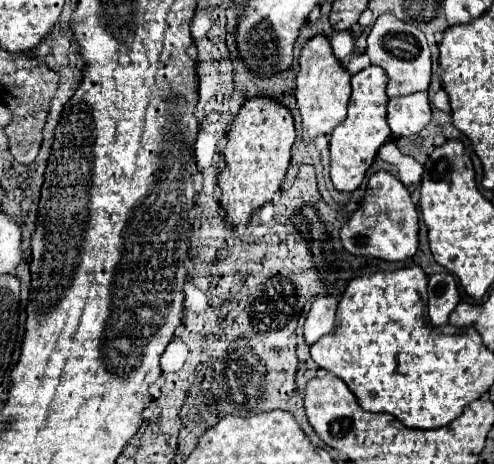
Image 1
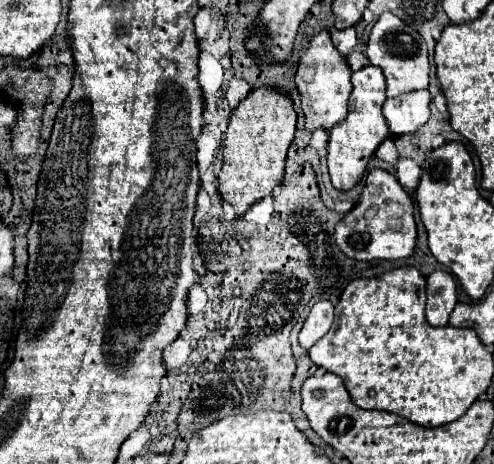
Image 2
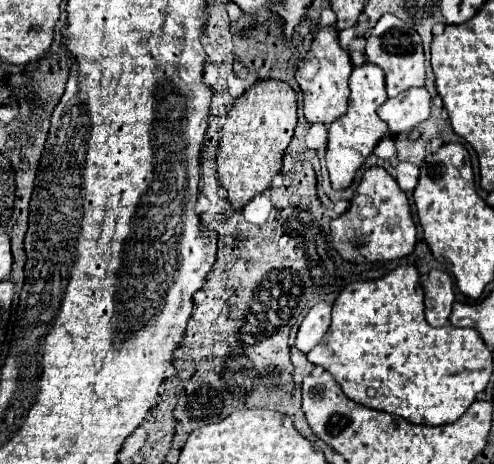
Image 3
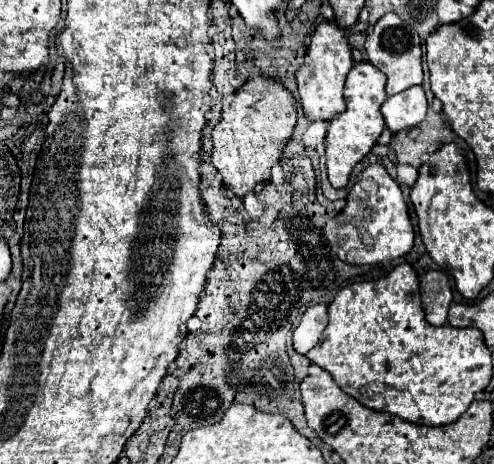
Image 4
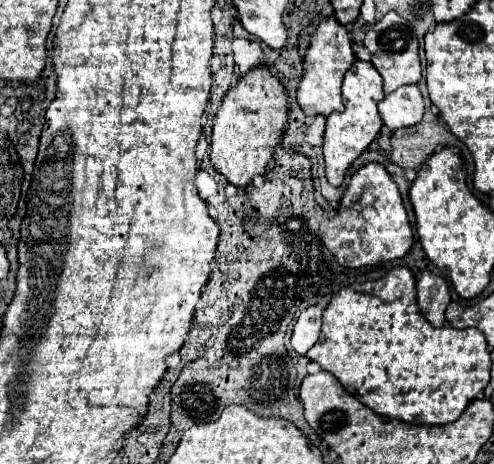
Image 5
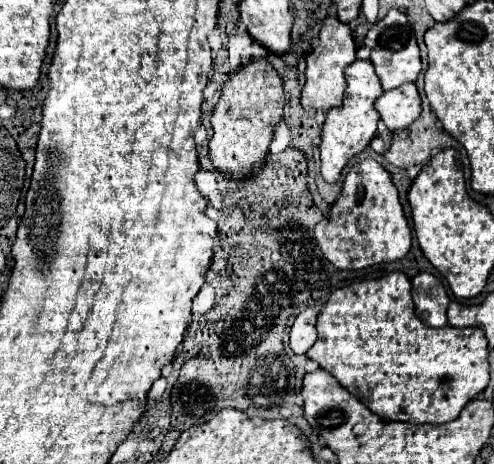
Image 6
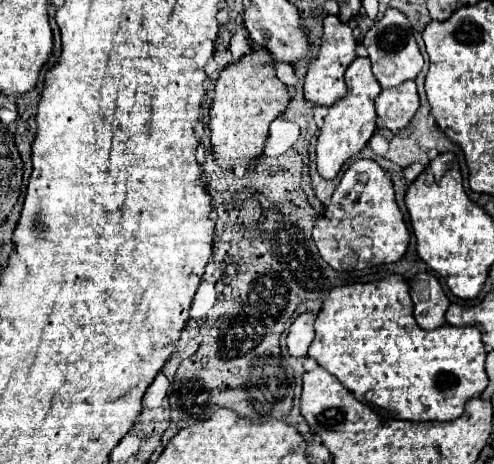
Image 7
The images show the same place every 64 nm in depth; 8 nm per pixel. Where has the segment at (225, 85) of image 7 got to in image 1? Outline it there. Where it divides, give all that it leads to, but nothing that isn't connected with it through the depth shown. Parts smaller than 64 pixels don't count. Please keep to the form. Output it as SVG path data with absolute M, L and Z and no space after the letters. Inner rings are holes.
M254 96L240 106L240 112L230 124L228 144L224 148L226 168L218 174L218 186L222 190L220 204L234 226L240 222L246 224L256 208L272 200L290 164L294 136L294 118L284 104L272 98Z

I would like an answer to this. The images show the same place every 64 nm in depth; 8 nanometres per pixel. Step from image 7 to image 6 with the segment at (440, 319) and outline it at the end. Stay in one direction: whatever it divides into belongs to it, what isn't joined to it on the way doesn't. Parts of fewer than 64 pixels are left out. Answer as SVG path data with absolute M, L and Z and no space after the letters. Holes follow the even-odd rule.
M422 272L412 278L412 298L416 304L416 316L422 320L422 324L432 328L446 324L446 308L450 298L434 274Z

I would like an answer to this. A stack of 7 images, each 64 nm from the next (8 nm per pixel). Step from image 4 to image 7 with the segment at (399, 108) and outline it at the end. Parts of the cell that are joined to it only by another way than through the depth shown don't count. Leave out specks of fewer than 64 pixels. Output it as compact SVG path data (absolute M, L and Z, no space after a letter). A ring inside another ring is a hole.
M404 82L396 88L382 90L376 98L376 112L388 130L404 128L416 114L420 102L416 82Z

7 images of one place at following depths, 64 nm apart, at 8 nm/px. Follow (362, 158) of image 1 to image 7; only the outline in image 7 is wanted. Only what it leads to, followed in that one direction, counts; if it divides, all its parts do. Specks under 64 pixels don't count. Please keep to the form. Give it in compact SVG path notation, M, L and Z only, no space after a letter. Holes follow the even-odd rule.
M356 58L348 70L346 70L346 86L348 92L342 100L330 106L328 116L324 118L324 124L318 134L318 144L316 144L316 170L322 178L332 180L342 164L356 156L370 140L370 136L376 132L376 110L374 110L374 100L382 92L378 80L374 78L370 70L370 60L368 58Z

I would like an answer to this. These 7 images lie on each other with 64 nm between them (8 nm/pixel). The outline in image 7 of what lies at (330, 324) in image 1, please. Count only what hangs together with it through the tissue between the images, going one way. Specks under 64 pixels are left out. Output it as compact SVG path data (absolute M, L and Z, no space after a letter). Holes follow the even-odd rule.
M304 312L292 322L288 338L286 338L286 346L288 346L290 356L304 356L306 354L308 346L314 340L312 324L314 324L314 314L312 312Z

